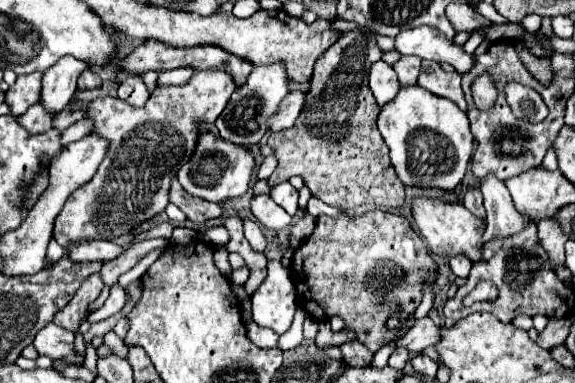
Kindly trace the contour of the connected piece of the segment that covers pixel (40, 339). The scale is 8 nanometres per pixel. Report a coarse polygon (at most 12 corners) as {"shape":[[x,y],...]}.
{"shape":[[50,323],[36,335],[38,355],[84,365],[74,333]]}

